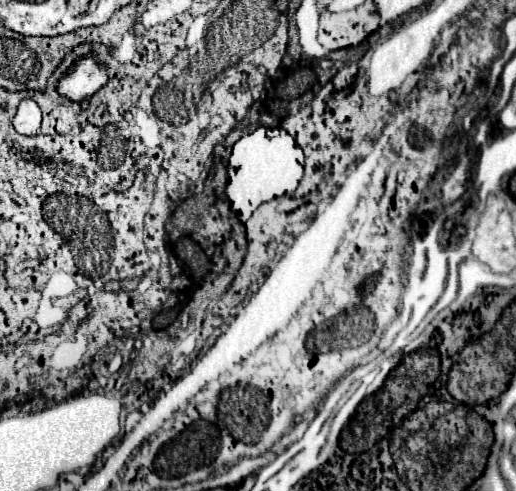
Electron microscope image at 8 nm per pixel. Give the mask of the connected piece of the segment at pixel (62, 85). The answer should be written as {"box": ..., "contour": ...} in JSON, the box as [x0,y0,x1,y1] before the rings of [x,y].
{"box":[58,57,108,101],"contour":[[[84,57],[72,73],[64,75],[58,83],[58,91],[74,101],[88,99],[108,81],[108,73],[104,67],[96,67],[92,57]]]}

